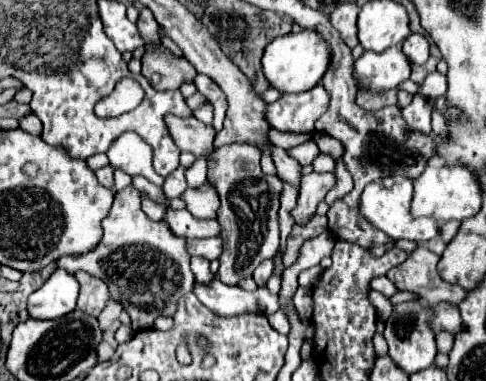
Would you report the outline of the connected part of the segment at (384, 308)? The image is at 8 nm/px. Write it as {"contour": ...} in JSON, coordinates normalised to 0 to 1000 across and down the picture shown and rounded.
{"contour":[[[774,761],[761,766],[761,787],[765,787],[765,798],[774,803],[774,819],[778,819],[782,840],[794,845],[794,835],[798,835],[798,829],[807,824],[807,814],[811,814],[811,798],[807,798],[790,772],[782,772],[782,766],[774,766]]]}

